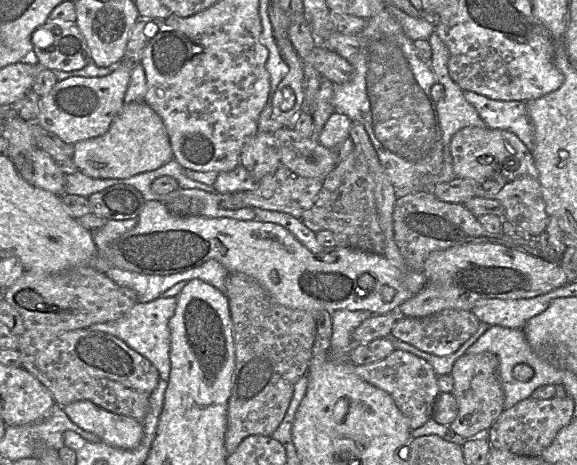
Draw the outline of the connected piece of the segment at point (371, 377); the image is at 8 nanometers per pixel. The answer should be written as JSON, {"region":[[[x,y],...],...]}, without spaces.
{"region":[[[395,349],[380,361],[367,365],[355,365],[354,371],[361,379],[392,397],[411,430],[421,427],[432,417],[433,406],[440,391],[437,375],[425,360],[407,351]]]}

